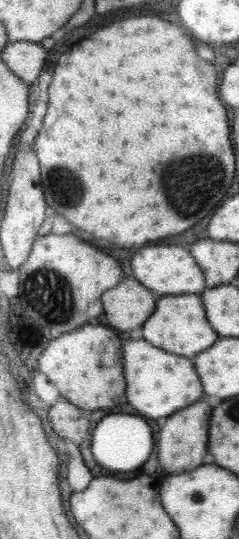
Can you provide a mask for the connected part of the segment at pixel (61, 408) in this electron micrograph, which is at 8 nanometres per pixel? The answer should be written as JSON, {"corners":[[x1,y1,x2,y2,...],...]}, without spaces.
{"corners":[[57,400,49,412,49,422,51,422,51,428,55,434,59,434,61,438,65,440,71,440,73,444,81,444,87,434,85,430,89,430,89,414,75,408,73,404,69,404,67,400]]}

